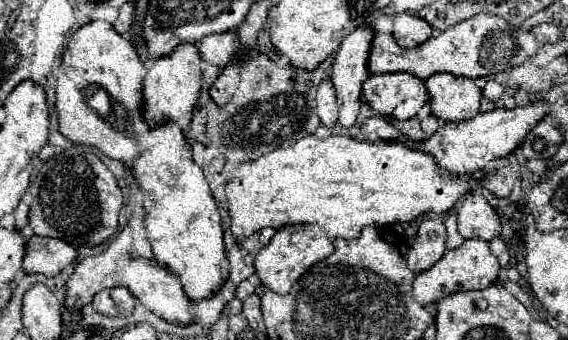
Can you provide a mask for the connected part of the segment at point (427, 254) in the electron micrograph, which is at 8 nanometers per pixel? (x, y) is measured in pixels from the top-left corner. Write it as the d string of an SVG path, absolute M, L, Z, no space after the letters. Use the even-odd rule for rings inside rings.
M427 219L419 225L417 239L407 253L407 265L421 273L433 267L445 253L445 225L437 219Z

